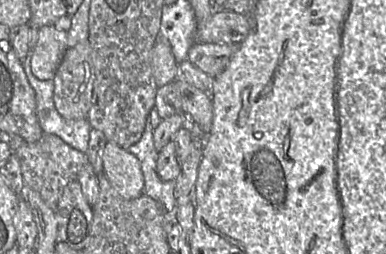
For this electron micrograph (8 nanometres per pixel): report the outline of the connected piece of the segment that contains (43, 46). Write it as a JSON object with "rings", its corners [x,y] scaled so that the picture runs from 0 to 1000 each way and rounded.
{"rings":[[[135,98],[98,114],[98,165],[85,193],[80,276],[104,315],[137,311],[176,189],[174,122]]]}

